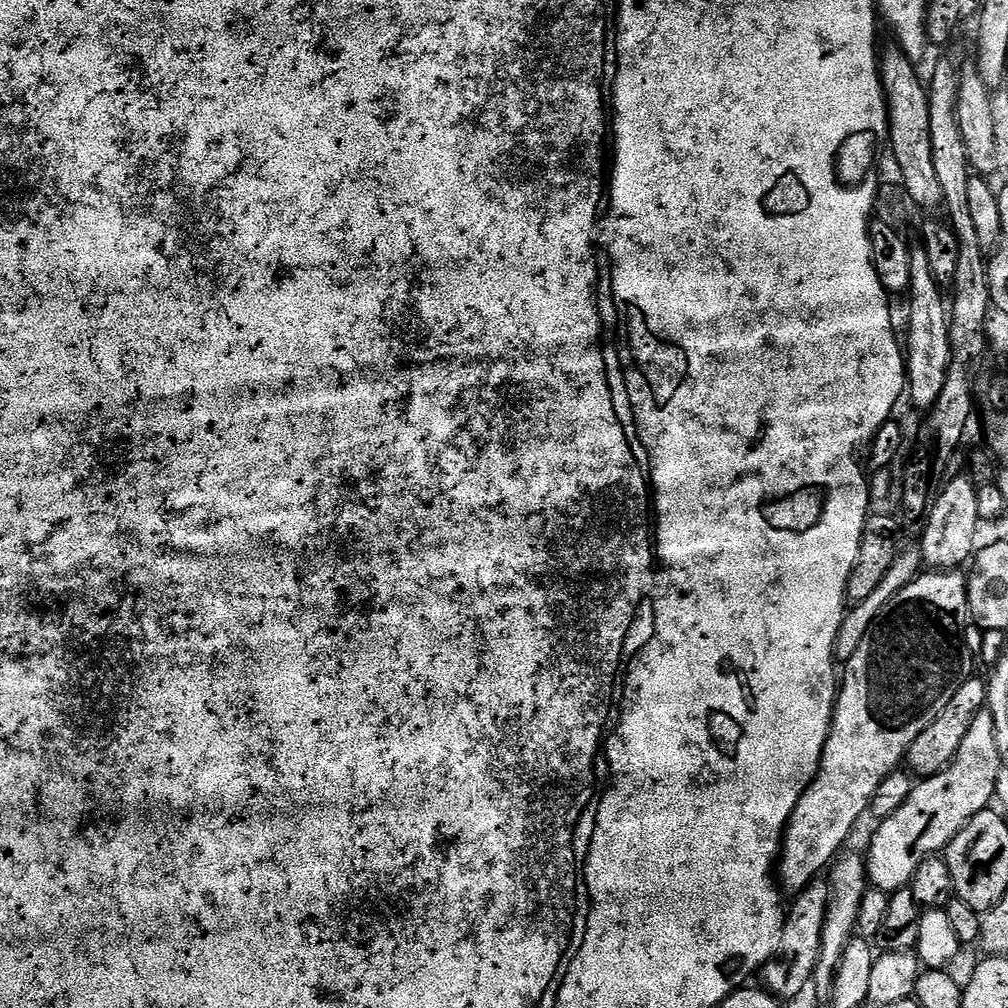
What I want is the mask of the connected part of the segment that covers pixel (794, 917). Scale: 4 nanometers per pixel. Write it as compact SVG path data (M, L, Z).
M824 882L811 884L793 900L796 901L793 902L792 908L790 904L784 918L784 929L778 950L765 962L762 969L763 987L784 1002L792 1000L796 994L801 993L806 982L813 980L822 950L822 932L829 906L829 885Z

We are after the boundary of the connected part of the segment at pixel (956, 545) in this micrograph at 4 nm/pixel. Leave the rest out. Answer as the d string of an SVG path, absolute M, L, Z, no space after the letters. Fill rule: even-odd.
M962 475L947 481L939 489L931 506L928 519L922 528L924 537L918 541L920 559L929 569L959 569L961 566L967 565L977 551L976 535L980 532L982 521L978 514L977 485L971 484L968 479L967 475Z

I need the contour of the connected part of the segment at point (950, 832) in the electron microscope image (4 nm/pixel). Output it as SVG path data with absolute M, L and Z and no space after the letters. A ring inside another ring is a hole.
M991 711L978 713L970 726L970 734L962 738L955 760L937 776L921 779L890 818L875 825L876 833L868 844L866 855L867 883L886 893L899 892L912 883L918 866L924 860L939 857L951 842L974 818L993 803L1000 769L1000 751L996 723Z

